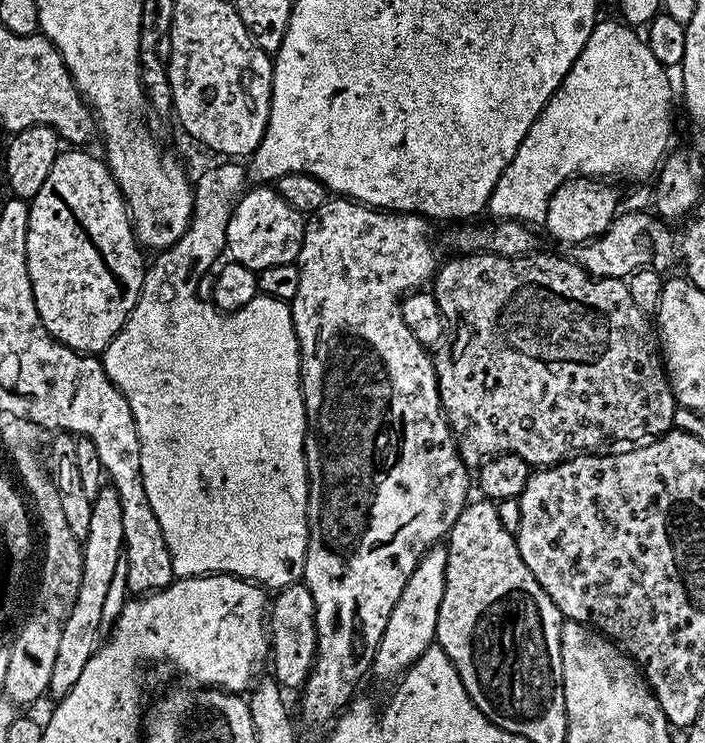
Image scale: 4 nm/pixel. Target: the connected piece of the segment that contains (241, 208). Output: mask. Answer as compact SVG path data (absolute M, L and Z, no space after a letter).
M252 186L249 189L235 201L228 228L222 234L223 239L228 239L228 256L255 273L266 270L266 266L296 264L304 241L305 217L294 210L286 198L279 196L275 187Z

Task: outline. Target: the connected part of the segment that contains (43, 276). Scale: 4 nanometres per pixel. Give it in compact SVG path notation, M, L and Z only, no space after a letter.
M84 150L60 151L58 158L54 158L54 166L50 166L50 174L46 174L46 182L42 182L42 190L38 190L28 205L30 226L26 234L26 262L34 302L49 334L75 352L100 354L134 310L142 290L146 263L128 214L128 203L112 171L99 155L80 151Z

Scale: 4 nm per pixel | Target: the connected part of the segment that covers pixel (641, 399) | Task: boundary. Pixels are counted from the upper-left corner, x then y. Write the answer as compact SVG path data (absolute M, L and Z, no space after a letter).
M473 252L471 254L456 254L439 265L436 269L434 279L431 281L430 288L436 297L440 311L444 313L445 321L456 323L456 337L452 340L452 361L449 364L440 364L438 368L438 383L440 385L440 404L444 407L444 417L448 420L448 426L452 430L452 435L456 437L456 449L460 452L462 462L468 465L469 469L479 469L480 465L490 456L501 454L511 454L522 458L530 466L551 466L559 464L561 460L573 454L592 454L603 444L608 444L611 440L632 440L628 442L640 442L645 438L655 438L667 431L676 419L676 409L678 407L676 399L672 397L672 387L668 384L668 374L666 365L662 359L661 349L658 347L658 336L654 331L654 324L651 319L638 306L634 306L634 298L630 298L630 290L624 280L614 278L602 278L601 276L591 276L585 268L580 267L575 260L560 256L540 256L541 254L529 254L526 256L496 256L492 252Z

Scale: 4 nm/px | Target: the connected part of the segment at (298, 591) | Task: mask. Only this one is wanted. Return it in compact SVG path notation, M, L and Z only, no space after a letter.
M302 582L289 584L281 588L270 600L270 668L274 673L274 679L281 689L299 689L312 672L312 663L316 661L316 611L314 610L314 598L310 590Z

